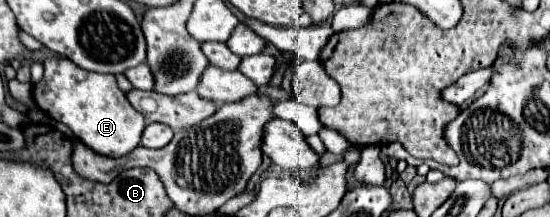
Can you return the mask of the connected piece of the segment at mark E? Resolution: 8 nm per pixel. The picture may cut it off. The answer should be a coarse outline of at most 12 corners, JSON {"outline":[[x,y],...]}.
{"outline":[[44,62],[42,112],[110,158],[146,128],[112,74]]}

